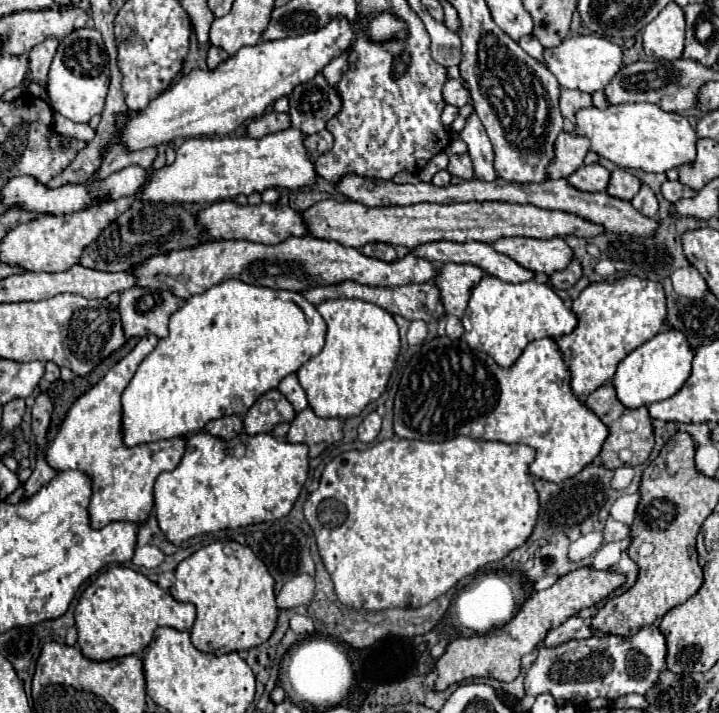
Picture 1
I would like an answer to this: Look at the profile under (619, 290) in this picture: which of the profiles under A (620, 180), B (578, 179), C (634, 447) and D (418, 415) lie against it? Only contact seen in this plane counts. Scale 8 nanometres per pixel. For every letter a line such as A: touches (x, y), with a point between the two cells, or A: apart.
A: apart
B: apart
C: touches (595, 389)
D: touches (569, 370)

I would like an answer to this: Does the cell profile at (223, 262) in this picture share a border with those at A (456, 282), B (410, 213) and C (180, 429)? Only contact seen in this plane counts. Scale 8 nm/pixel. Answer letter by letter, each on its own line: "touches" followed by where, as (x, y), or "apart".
A: touches (436, 274)
B: touches (335, 242)
C: touches (246, 283)

